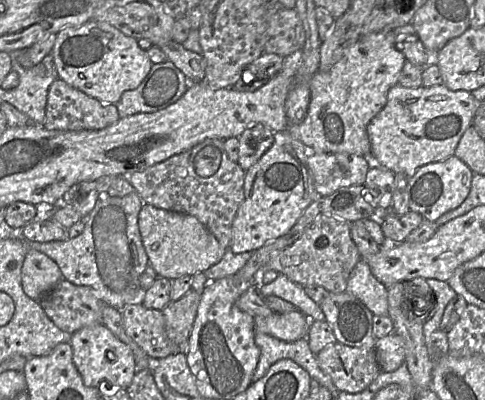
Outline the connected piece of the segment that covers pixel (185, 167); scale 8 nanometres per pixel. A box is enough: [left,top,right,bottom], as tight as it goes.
[126,138,245,249]

